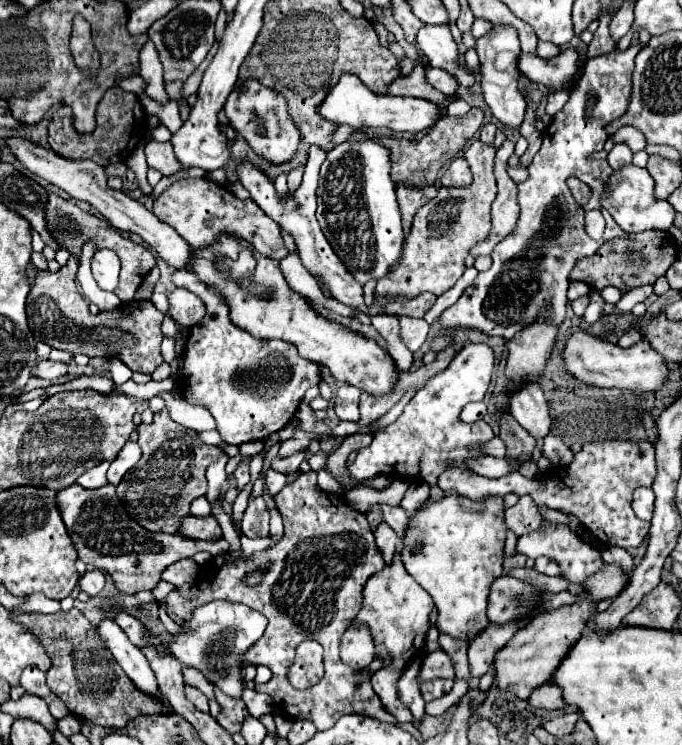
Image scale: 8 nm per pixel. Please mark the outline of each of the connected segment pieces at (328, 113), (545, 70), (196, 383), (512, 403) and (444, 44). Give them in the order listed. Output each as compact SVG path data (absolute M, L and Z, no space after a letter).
M341 75L341 79L329 89L325 99L321 101L321 107L317 107L317 113L335 123L335 125L349 125L355 129L377 129L385 127L391 129L393 133L405 133L405 131L415 131L419 133L421 129L429 127L437 115L437 105L433 105L427 99L419 97L393 97L393 95L373 95L355 75Z
M575 47L565 49L563 53L559 53L553 59L541 59L539 55L527 55L521 53L519 55L519 71L533 83L541 83L545 87L549 87L551 93L571 93L577 89L577 79L581 77L581 63L579 63L579 53Z
M175 271L173 283L177 287L185 287L185 289L189 287L189 291L205 299L205 307L207 307L207 315L203 317L201 323L191 327L191 333L185 343L185 373L187 373L185 393L191 397L189 403L203 405L211 411L211 415L217 421L217 431L221 433L223 441L229 445L253 441L253 429L283 429L295 417L305 391L309 387L319 385L321 381L319 365L309 359L301 359L293 343L285 343L281 339L273 339L273 341L255 339L245 329L233 325L223 295L215 287L201 283L197 275L189 275L189 271Z
M537 381L523 383L521 387L517 387L517 391L509 393L509 413L535 439L541 439L549 433L551 419L547 411L547 401Z
M427 23L417 33L415 41L433 67L445 69L447 73L455 75L457 81L465 87L471 87L475 83L475 75L469 69L465 69L463 65L459 65L459 59L457 59L459 51L457 51L457 43L451 35L449 25L429 27L429 23Z

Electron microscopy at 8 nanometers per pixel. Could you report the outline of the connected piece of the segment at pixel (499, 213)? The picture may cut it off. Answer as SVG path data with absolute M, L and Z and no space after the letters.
M505 141L495 155L495 179L497 179L497 187L499 193L493 201L493 209L491 209L491 217L493 217L493 231L489 235L487 241L479 243L473 247L471 255L479 257L479 255L491 255L493 247L505 239L513 229L515 229L515 221L519 217L519 203L517 203L517 183L509 177L507 173L507 161L513 155L515 145L511 141Z

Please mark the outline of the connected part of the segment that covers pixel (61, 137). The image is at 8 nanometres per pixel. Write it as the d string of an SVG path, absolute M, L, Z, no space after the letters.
M111 87L105 91L103 99L97 105L97 127L89 135L81 135L73 127L69 107L61 107L57 115L51 117L49 123L49 145L55 153L69 159L93 159L99 165L109 165L117 161L125 161L127 155L137 147L137 143L145 137L147 131L147 113L137 95L125 93L119 87Z

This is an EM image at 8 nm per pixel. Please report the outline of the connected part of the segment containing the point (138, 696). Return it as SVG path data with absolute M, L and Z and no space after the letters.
M71 609L67 613L59 611L53 615L11 613L11 617L15 623L27 627L45 647L51 659L51 669L47 671L47 685L55 695L65 701L73 715L101 727L121 729L129 723L129 719L135 719L137 715L165 713L165 709L169 709L165 701L153 699L153 695L145 695L143 691L137 691L137 687L133 687L133 681L125 677L125 671L97 639L93 625L79 609Z

